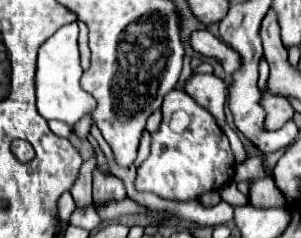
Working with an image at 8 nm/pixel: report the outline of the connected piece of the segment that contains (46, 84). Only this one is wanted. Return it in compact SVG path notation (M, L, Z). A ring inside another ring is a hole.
M66 24L58 32L54 32L38 52L38 68L36 68L36 106L42 118L46 120L62 120L68 126L74 126L80 118L92 116L94 98L80 88L80 54L78 54L78 24Z

